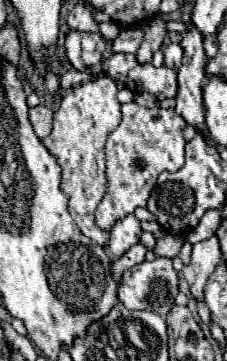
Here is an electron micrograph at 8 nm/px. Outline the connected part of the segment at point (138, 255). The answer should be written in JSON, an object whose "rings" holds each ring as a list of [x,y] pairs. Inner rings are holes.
{"rings":[[[136,244],[136,246],[132,246],[122,258],[114,260],[114,262],[112,262],[114,278],[118,280],[118,278],[124,274],[124,270],[128,270],[128,268],[132,268],[132,266],[144,262],[144,254],[146,254],[146,248],[144,248],[142,244]]]}

